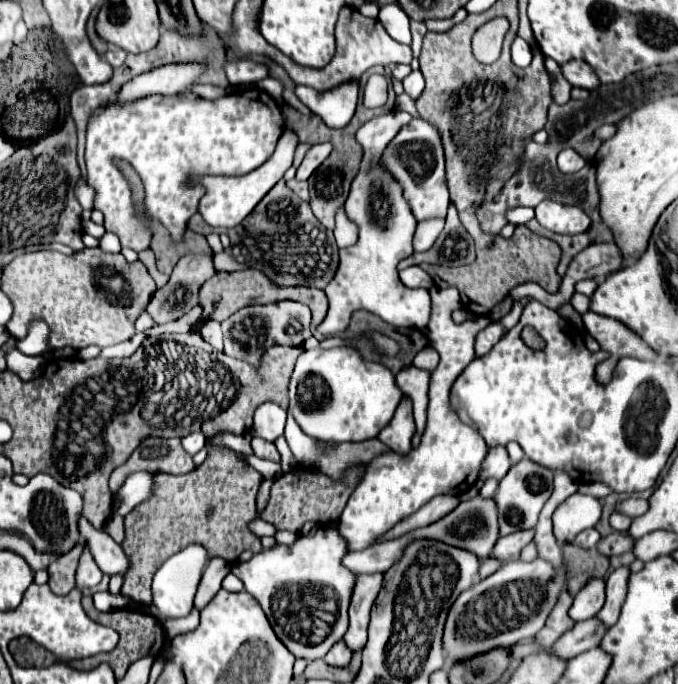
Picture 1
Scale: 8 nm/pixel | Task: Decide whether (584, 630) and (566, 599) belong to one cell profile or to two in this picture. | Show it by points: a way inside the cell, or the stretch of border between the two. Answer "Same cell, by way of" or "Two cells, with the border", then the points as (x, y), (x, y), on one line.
Two cells, with the border (551, 651), (553, 645), (567, 631), (570, 631), (575, 626), (576, 622)

